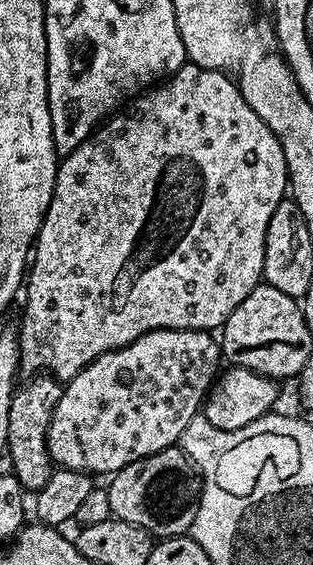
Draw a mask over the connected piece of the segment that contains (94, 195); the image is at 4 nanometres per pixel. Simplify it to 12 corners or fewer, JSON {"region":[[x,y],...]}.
{"region":[[187,62],[61,157],[16,324],[69,382],[263,279],[280,142]]}

